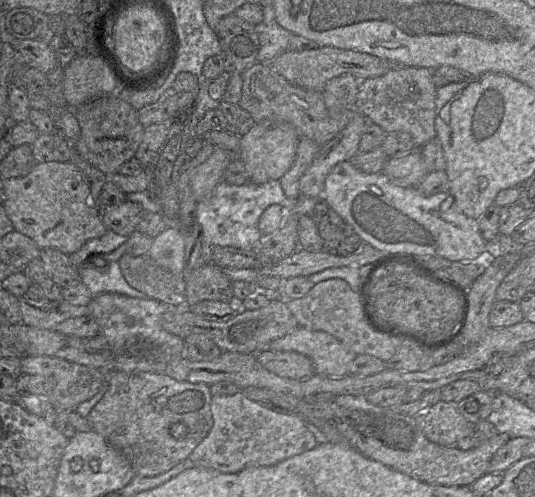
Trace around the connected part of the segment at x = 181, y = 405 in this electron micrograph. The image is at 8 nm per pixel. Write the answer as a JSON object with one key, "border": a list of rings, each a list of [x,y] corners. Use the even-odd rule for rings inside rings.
{"border":[[[113,371],[107,376],[108,390],[86,417],[91,429],[121,451],[129,460],[135,476],[153,477],[187,459],[210,431],[209,385],[177,381],[160,373]],[[184,423],[186,435],[174,439],[169,427]]]}

